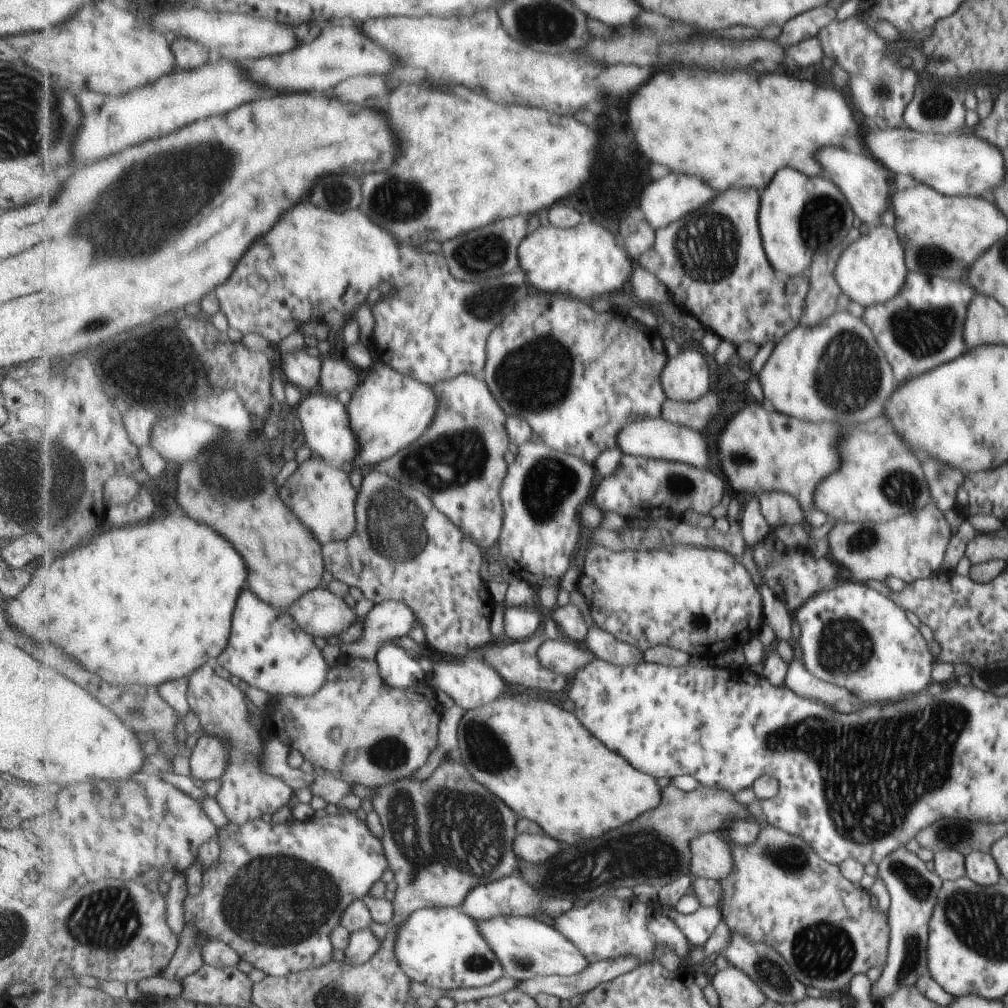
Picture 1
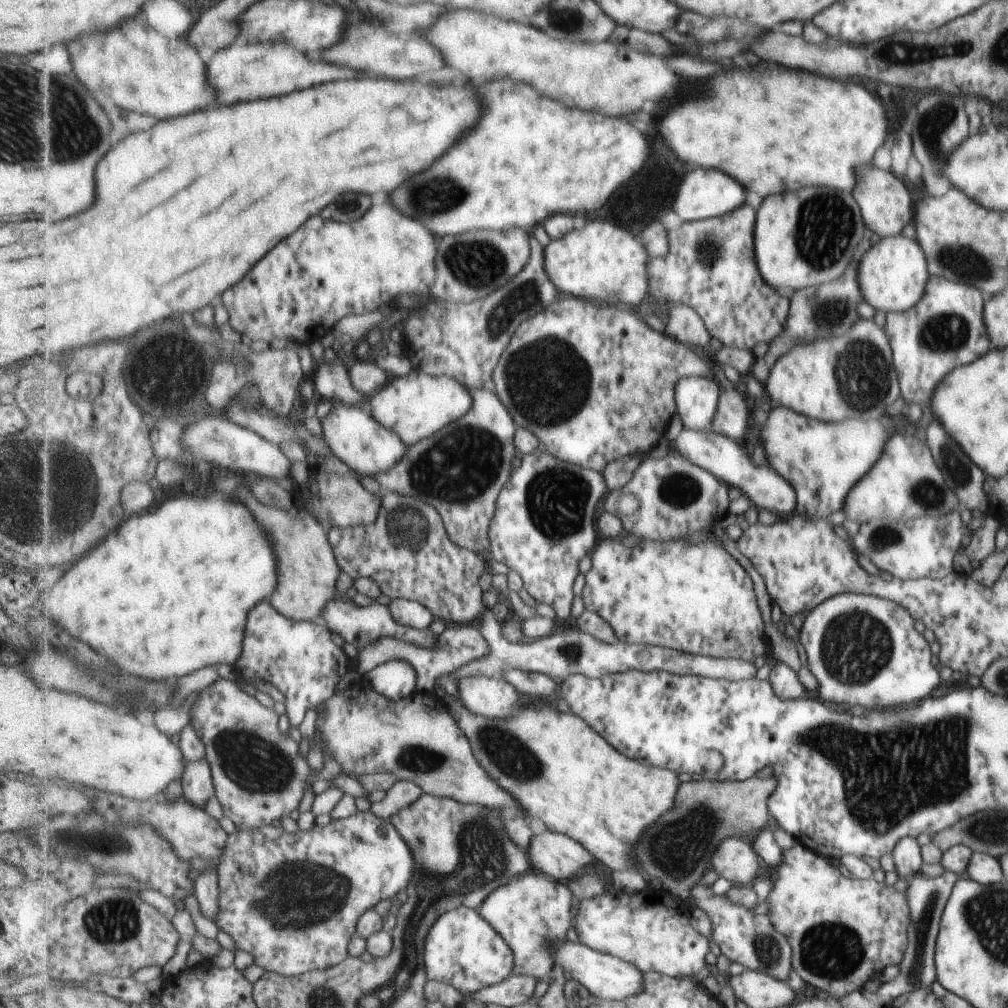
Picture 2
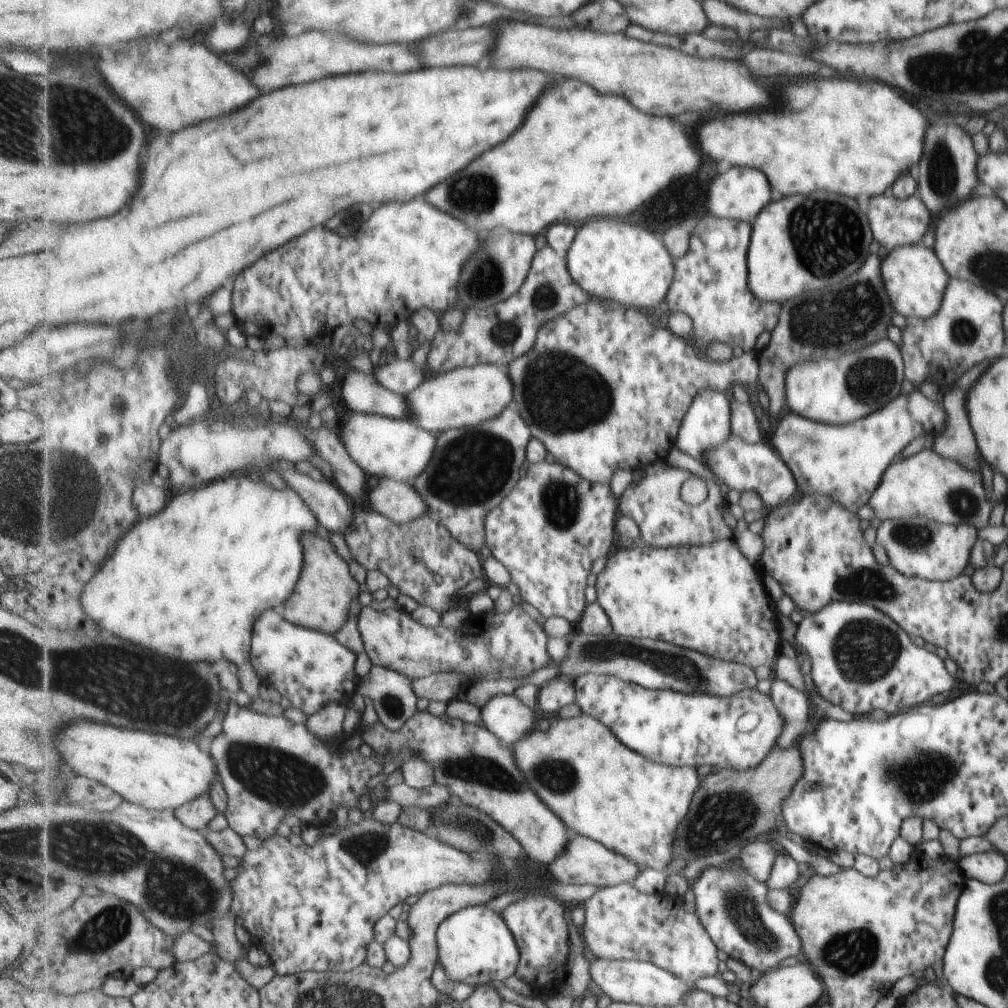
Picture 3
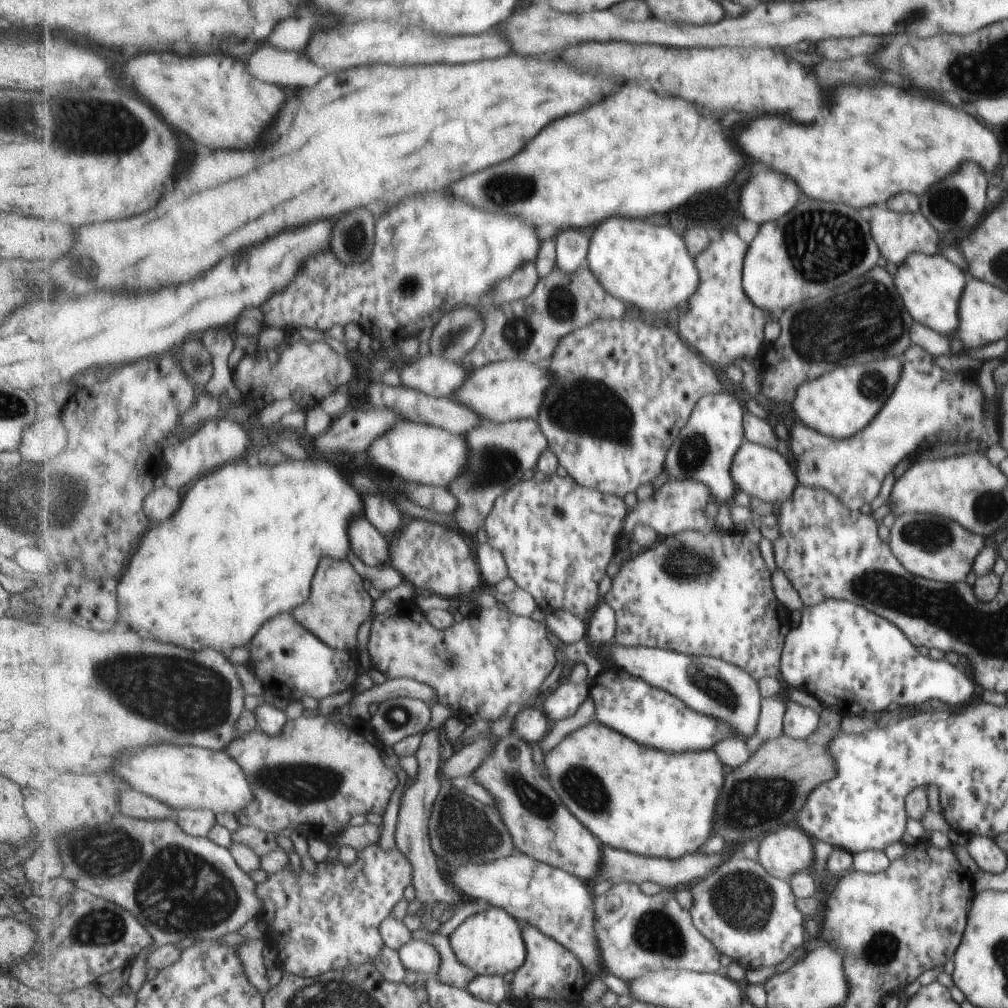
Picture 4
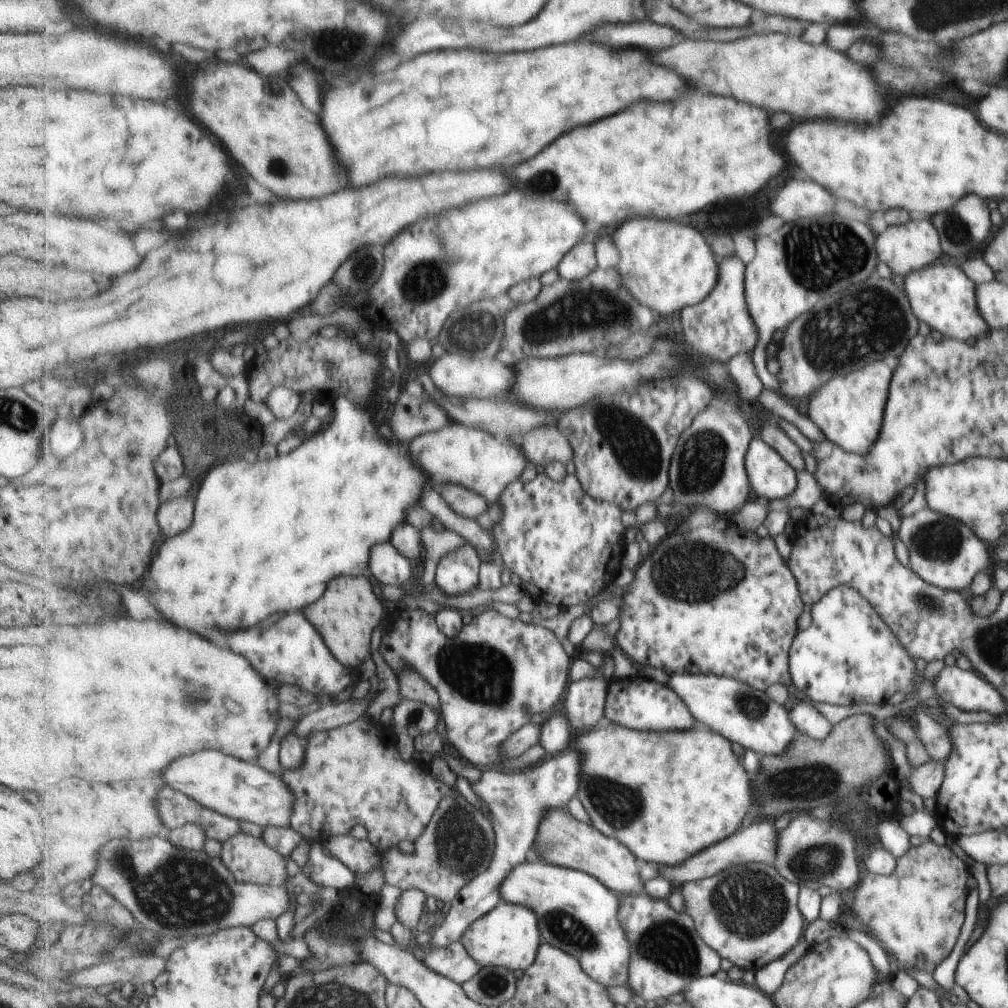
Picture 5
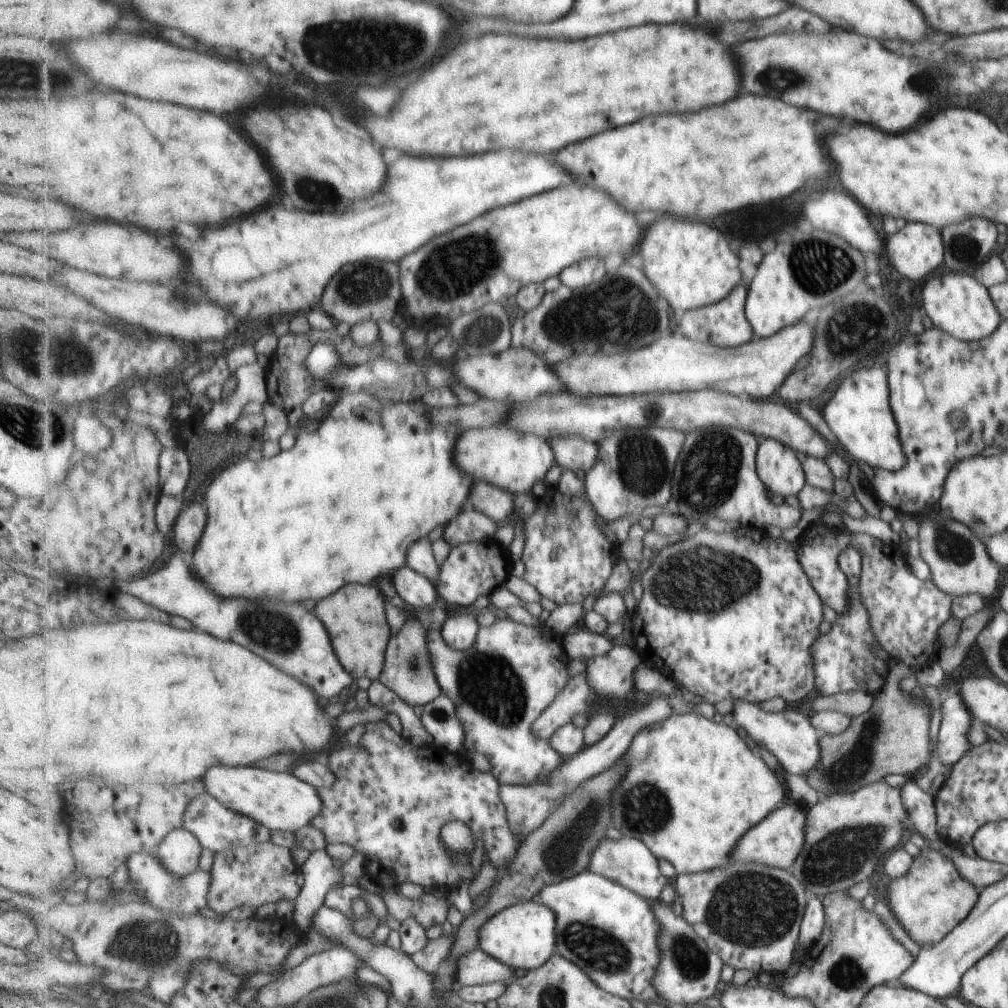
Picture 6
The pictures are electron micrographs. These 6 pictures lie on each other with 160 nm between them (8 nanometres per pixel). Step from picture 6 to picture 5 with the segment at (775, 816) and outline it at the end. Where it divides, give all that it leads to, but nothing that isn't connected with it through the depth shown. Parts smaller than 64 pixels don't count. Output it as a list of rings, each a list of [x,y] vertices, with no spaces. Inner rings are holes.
[[[751,822],[745,828],[735,831],[727,838],[720,840],[719,843],[705,847],[700,854],[693,855],[691,859],[678,865],[659,865],[658,870],[660,876],[671,884],[683,886],[691,881],[703,880],[709,878],[719,871],[729,867],[734,867],[736,864],[745,863],[763,863],[772,864],[772,860],[776,858],[776,848],[779,847],[779,831],[773,830],[771,824],[767,822]]]

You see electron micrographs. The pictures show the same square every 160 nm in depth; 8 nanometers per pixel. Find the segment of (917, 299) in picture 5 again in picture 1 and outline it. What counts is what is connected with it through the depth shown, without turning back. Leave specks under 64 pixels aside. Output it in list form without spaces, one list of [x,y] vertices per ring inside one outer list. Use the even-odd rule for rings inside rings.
[[[883,225],[869,228],[869,232],[862,233],[859,240],[849,244],[849,248],[839,254],[833,268],[833,278],[841,293],[865,308],[895,299],[904,290],[908,275],[900,238],[895,230]]]

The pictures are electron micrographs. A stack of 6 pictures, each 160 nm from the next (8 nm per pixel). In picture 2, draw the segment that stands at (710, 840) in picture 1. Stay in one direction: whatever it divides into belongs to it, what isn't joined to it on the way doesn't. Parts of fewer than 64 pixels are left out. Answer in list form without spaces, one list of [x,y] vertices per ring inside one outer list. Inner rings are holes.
[[[739,837],[725,840],[717,852],[713,852],[709,863],[717,876],[728,880],[733,886],[749,886],[762,866],[751,845],[745,844]]]

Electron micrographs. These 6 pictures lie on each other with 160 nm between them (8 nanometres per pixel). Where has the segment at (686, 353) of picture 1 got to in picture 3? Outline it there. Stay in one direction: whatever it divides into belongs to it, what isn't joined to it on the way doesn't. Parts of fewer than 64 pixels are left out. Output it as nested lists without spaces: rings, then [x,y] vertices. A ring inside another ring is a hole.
[[[705,389],[693,399],[692,406],[689,407],[688,414],[685,415],[684,422],[680,428],[677,439],[677,448],[694,459],[704,464],[704,452],[711,451],[717,446],[721,446],[725,441],[725,436],[729,434],[730,414],[725,396],[719,394],[717,390]]]

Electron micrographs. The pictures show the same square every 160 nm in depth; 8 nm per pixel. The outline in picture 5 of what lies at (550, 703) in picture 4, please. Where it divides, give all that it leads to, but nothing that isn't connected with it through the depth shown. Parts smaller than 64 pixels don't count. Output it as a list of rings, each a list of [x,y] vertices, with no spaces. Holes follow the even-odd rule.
[[[598,669],[598,676],[573,681],[565,693],[564,714],[575,736],[595,728],[605,717],[604,706],[609,692],[610,676]]]

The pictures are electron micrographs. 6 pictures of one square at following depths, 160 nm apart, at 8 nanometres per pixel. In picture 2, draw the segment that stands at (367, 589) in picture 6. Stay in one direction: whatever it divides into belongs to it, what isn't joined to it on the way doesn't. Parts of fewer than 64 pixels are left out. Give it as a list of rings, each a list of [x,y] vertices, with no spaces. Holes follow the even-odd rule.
[[[245,494],[245,504],[251,512],[257,512],[257,520],[269,528],[273,542],[277,544],[277,560],[280,560],[280,587],[273,592],[270,604],[283,616],[295,621],[316,621],[323,619],[328,611],[333,595],[338,594],[336,587],[341,569],[336,550],[328,538],[329,529],[319,523],[303,509],[287,506],[265,506],[259,504],[255,494]]]

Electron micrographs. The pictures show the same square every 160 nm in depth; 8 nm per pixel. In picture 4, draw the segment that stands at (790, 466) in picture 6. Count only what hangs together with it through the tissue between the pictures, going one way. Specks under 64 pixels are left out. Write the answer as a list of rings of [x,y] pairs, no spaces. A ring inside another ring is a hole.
[[[743,442],[737,453],[735,454],[730,474],[732,480],[736,482],[741,492],[745,492],[747,496],[755,496],[763,502],[787,502],[795,491],[795,474],[791,472],[787,460],[783,455],[778,453],[775,448],[765,448],[765,445]]]

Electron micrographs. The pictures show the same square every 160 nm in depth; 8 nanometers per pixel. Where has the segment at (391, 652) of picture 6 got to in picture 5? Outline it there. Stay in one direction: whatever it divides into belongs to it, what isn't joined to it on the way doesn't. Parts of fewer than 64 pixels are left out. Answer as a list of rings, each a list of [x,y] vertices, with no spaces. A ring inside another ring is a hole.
[[[411,666],[404,673],[397,673],[396,676],[401,696],[414,701],[423,701],[431,705],[431,708],[442,712],[440,694]]]

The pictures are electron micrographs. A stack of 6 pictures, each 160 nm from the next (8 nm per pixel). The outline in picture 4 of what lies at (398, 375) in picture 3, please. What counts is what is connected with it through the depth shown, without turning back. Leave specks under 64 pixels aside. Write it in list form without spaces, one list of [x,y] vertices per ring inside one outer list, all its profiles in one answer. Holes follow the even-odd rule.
[[[420,356],[413,360],[400,372],[400,380],[403,386],[418,390],[432,397],[453,398],[454,392],[461,388],[466,381],[469,370],[459,360],[449,360],[446,356]]]

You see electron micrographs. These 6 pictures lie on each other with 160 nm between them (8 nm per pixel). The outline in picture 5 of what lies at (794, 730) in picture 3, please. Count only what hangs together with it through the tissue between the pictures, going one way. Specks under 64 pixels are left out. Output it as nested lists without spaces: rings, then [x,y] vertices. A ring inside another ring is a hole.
[[[801,700],[796,705],[787,707],[789,718],[797,728],[798,735],[808,736],[809,739],[821,740],[829,734],[832,727],[809,701]]]

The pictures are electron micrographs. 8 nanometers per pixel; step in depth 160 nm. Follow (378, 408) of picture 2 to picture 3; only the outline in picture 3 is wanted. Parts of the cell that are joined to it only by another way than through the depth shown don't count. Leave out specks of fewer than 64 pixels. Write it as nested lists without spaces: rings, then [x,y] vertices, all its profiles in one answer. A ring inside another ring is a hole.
[[[503,365],[461,367],[446,373],[431,373],[423,384],[405,396],[408,418],[418,427],[441,434],[449,429],[475,427],[498,417],[515,400],[511,370]]]

